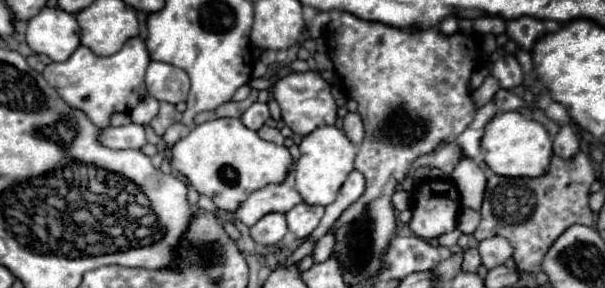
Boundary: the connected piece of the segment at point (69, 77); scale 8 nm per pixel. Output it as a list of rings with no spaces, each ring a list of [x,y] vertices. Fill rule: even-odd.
[[[135,37],[129,39],[123,49],[111,57],[99,57],[91,49],[79,45],[77,51],[63,63],[49,63],[43,71],[43,77],[69,107],[81,109],[97,127],[109,127],[109,117],[113,113],[129,113],[141,99],[147,97],[143,83],[145,69],[149,65],[149,51],[145,41]]]

